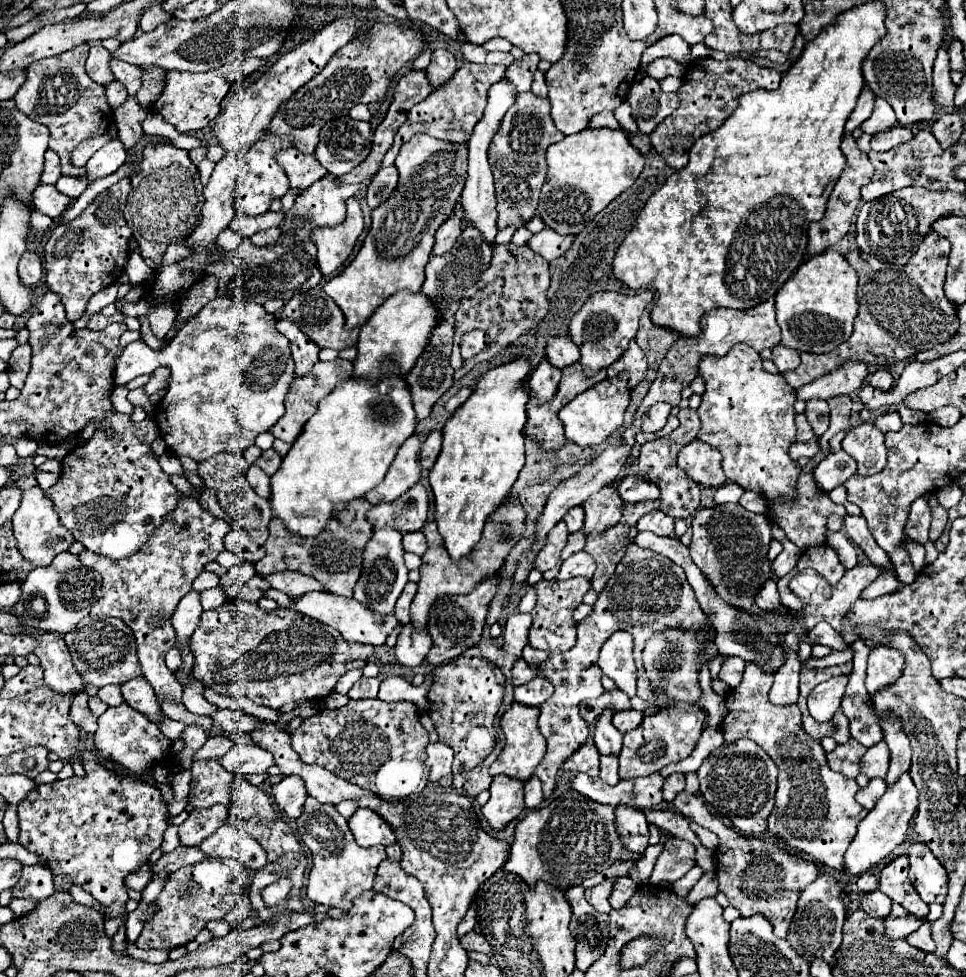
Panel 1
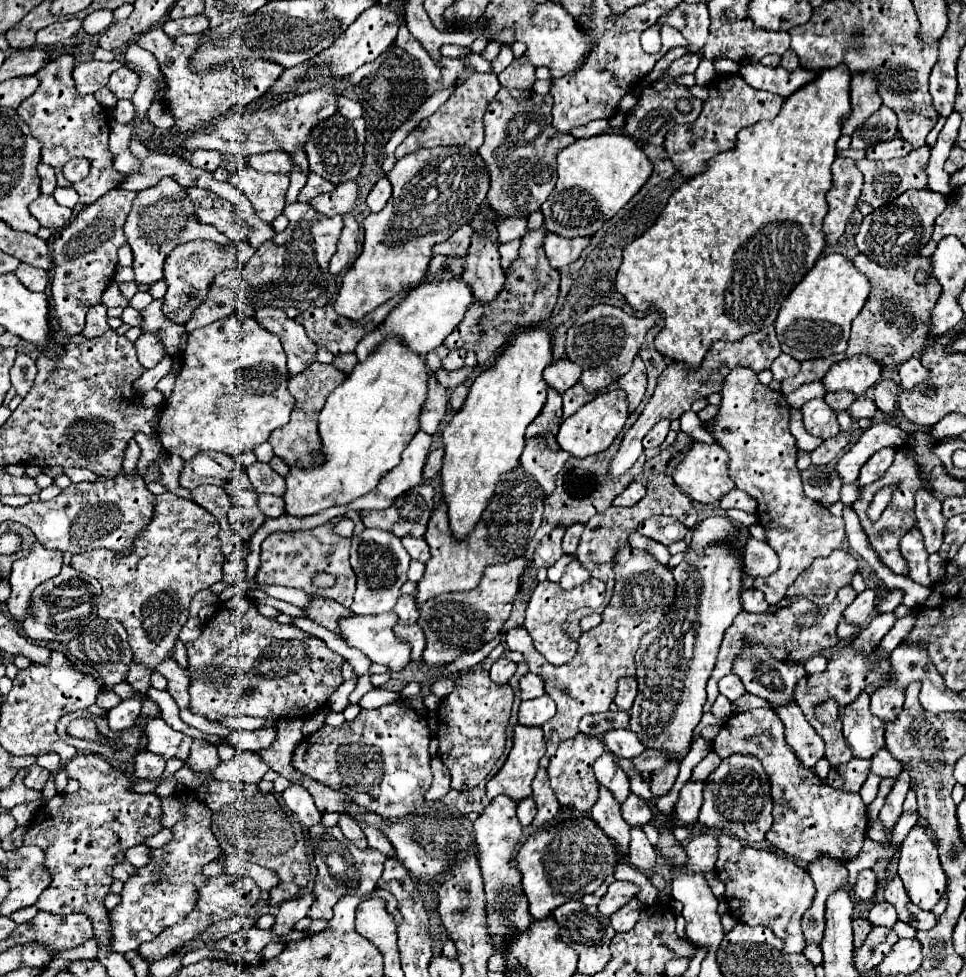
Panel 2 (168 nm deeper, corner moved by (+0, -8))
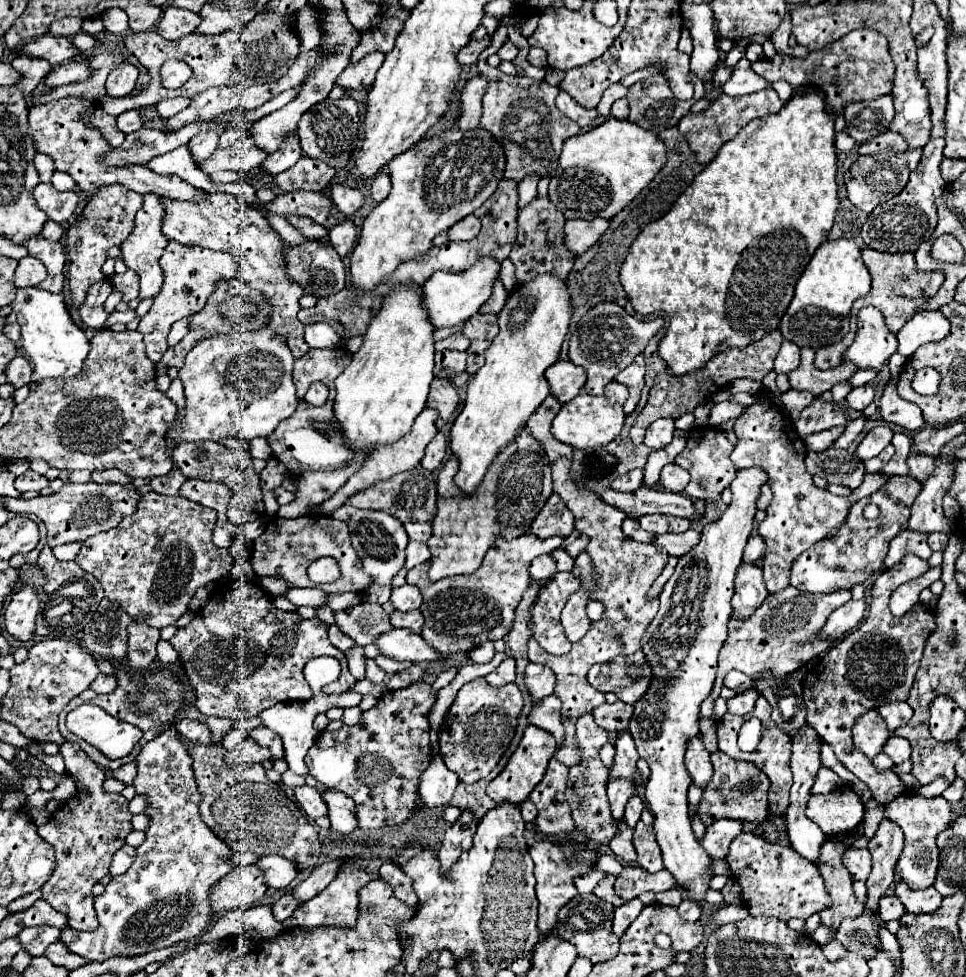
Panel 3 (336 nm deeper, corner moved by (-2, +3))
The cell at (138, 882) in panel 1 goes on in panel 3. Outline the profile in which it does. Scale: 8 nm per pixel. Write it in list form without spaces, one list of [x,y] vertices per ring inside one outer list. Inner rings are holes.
[[[124,845],[122,849],[118,849],[116,853],[114,853],[114,857],[112,857],[112,865],[110,865],[110,875],[122,875],[128,867],[130,867],[130,863],[132,863],[132,857],[134,857],[134,847],[130,847],[130,845]]]

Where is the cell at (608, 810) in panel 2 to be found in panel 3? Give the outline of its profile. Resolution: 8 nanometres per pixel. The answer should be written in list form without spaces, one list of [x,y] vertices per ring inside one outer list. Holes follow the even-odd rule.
[[[618,819],[616,825],[618,825],[618,833],[610,839],[608,847],[624,863],[634,863],[636,861],[636,851],[634,851],[634,845],[632,845],[632,829],[626,825],[624,819]]]

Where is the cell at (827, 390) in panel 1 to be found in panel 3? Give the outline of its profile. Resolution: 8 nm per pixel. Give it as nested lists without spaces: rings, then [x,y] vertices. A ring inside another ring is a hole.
[[[864,307],[858,313],[858,331],[854,343],[846,349],[842,363],[854,363],[858,369],[880,371],[888,357],[896,351],[896,335],[890,335],[882,313],[874,307]]]

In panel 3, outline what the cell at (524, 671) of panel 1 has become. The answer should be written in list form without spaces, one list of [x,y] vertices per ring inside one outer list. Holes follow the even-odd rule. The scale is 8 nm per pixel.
[[[528,663],[526,671],[524,671],[524,681],[526,681],[530,695],[536,699],[542,699],[542,697],[554,693],[554,681],[556,679],[554,679],[552,669],[546,665]]]

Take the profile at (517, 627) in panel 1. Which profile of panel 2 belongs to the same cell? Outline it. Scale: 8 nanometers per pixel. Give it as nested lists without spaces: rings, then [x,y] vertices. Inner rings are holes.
[[[498,658],[490,668],[490,678],[496,684],[508,684],[508,680],[514,676],[514,672],[516,672],[514,662],[508,662],[506,658]]]

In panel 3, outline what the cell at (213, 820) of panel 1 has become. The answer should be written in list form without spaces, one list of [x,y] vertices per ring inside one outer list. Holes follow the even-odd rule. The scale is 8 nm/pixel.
[[[168,727],[158,735],[158,739],[148,741],[142,747],[140,755],[136,757],[136,763],[138,763],[138,775],[134,779],[136,793],[148,795],[150,803],[146,811],[146,815],[150,817],[150,827],[146,829],[146,841],[136,849],[132,867],[126,873],[114,877],[112,883],[106,885],[106,891],[94,899],[94,909],[100,919],[98,929],[94,929],[92,933],[64,929],[60,937],[62,943],[70,947],[70,951],[84,955],[90,961],[102,961],[112,955],[134,957],[146,951],[154,951],[158,947],[180,943],[182,939],[198,937],[212,919],[210,903],[206,899],[210,887],[232,869],[226,863],[230,849],[200,819],[198,805],[202,797],[194,781],[192,757],[186,753],[186,745],[176,727]]]

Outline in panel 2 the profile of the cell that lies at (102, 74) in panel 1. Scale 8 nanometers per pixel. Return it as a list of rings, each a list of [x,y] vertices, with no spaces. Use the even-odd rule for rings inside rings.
[[[104,86],[104,88],[100,88],[94,96],[96,96],[96,100],[98,100],[104,108],[112,108],[112,106],[118,102],[118,98],[116,98],[116,96],[106,88],[106,86]]]

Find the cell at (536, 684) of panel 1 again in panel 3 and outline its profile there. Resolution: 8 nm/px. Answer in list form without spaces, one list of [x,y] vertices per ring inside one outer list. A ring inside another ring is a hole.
[[[548,695],[546,699],[540,699],[538,703],[534,703],[530,715],[528,715],[528,723],[550,731],[558,745],[562,745],[564,739],[564,727],[560,723],[560,699],[554,695]]]

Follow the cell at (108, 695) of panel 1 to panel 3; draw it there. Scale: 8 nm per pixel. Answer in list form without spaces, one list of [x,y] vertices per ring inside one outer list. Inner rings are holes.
[[[98,675],[96,679],[94,679],[94,683],[90,685],[90,689],[94,689],[96,693],[112,693],[114,689],[116,689],[116,685],[118,685],[118,681],[114,679],[114,677],[108,677],[108,675]]]

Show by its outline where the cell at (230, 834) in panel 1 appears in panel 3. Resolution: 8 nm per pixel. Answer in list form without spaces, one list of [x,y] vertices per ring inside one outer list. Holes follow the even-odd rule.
[[[268,855],[268,857],[260,857],[256,861],[256,865],[260,867],[260,871],[264,873],[266,885],[268,887],[276,887],[276,889],[284,889],[288,887],[288,883],[292,883],[298,875],[296,863],[288,861],[280,855]]]

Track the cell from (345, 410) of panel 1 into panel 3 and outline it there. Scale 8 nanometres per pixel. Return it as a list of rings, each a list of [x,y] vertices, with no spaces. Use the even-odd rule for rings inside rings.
[[[398,285],[396,289],[392,289],[386,295],[380,313],[372,319],[372,323],[364,335],[362,347],[354,353],[352,363],[336,377],[334,415],[340,423],[342,437],[344,437],[346,445],[354,451],[354,459],[342,469],[304,471],[300,475],[294,475],[292,483],[296,485],[296,499],[288,505],[282,505],[278,509],[278,517],[294,519],[294,517],[306,515],[310,507],[320,505],[326,499],[330,499],[366,463],[366,459],[372,455],[376,445],[392,445],[410,431],[412,423],[426,407],[428,389],[430,389],[430,383],[434,379],[434,339],[432,339],[432,333],[434,331],[426,319],[426,309],[422,307],[422,291],[420,289],[406,289],[404,285]]]

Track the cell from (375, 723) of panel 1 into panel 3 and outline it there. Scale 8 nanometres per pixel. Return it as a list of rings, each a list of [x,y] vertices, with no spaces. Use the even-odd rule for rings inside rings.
[[[416,681],[406,689],[386,691],[378,699],[378,705],[374,705],[368,711],[362,711],[360,723],[344,725],[338,731],[322,731],[316,743],[310,747],[306,755],[306,765],[310,775],[314,775],[318,783],[342,791],[354,799],[360,829],[402,823],[408,817],[408,813],[414,809],[420,775],[426,771],[432,759],[430,741],[428,741],[428,729],[430,729],[428,713],[434,705],[434,695],[436,691],[426,681]]]

